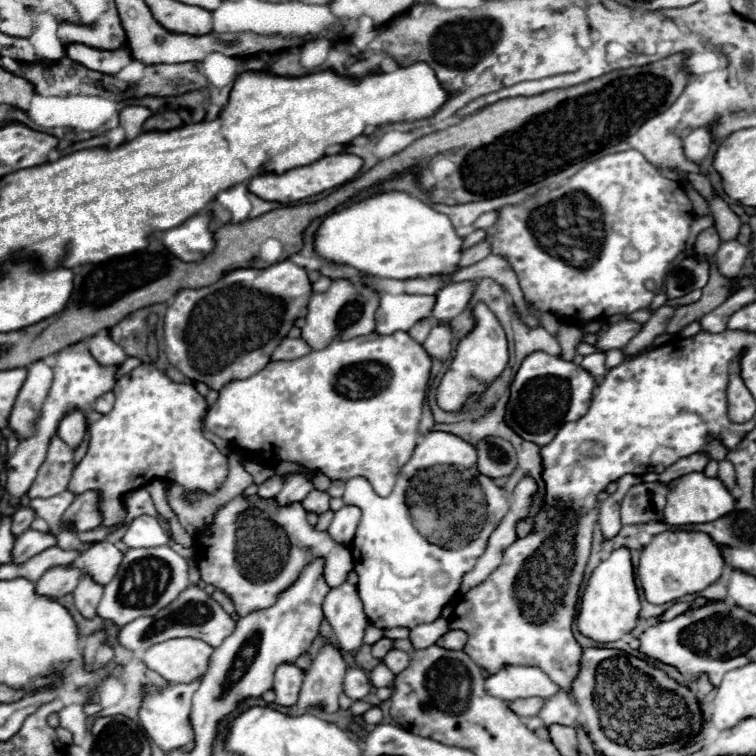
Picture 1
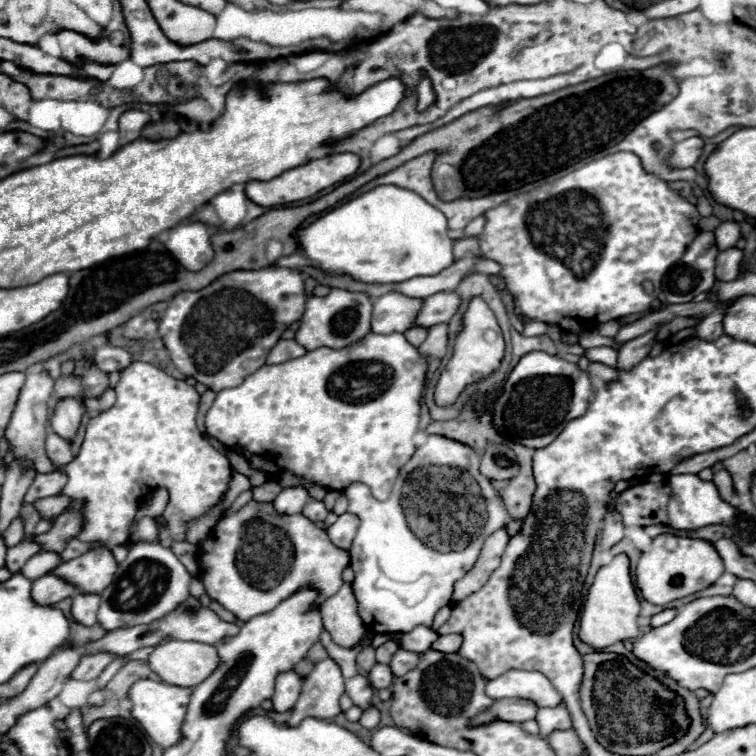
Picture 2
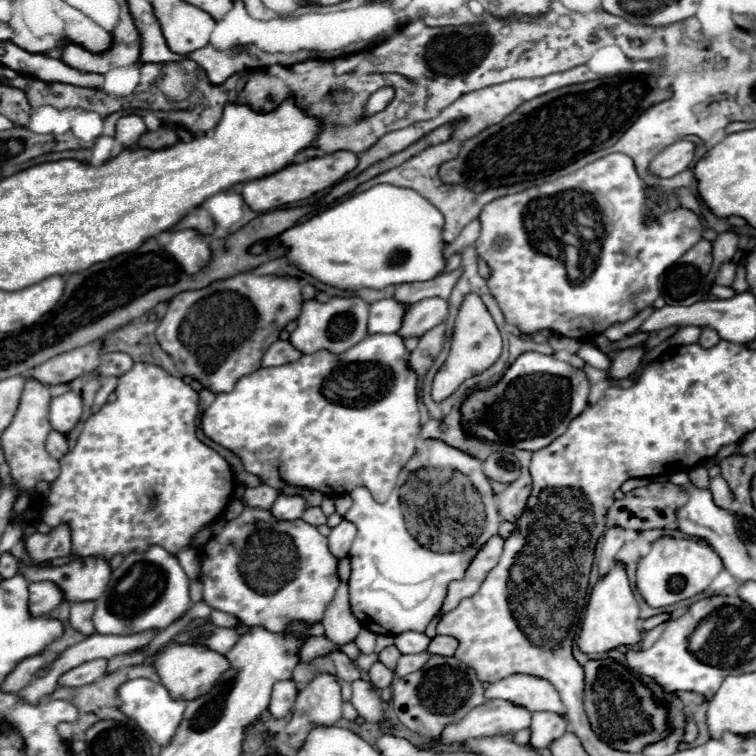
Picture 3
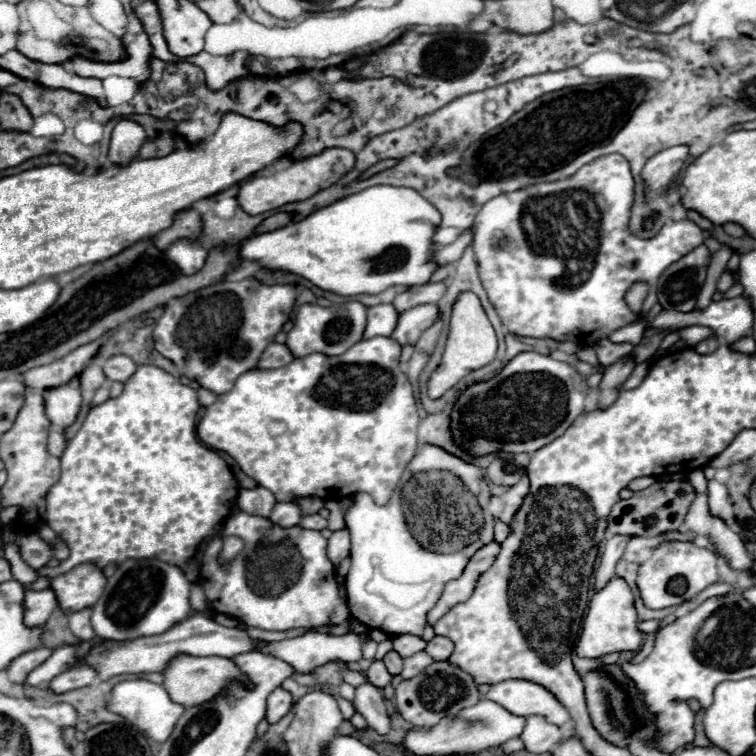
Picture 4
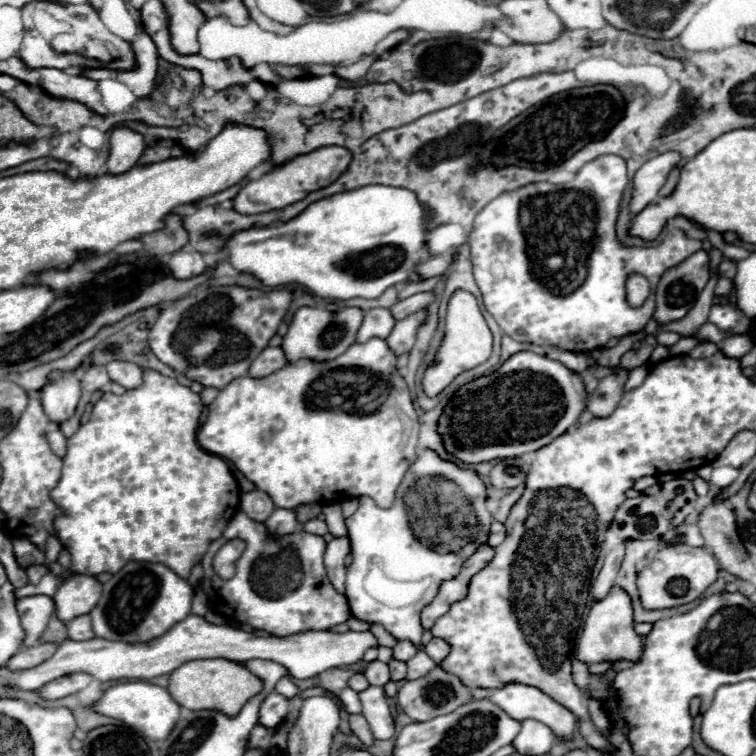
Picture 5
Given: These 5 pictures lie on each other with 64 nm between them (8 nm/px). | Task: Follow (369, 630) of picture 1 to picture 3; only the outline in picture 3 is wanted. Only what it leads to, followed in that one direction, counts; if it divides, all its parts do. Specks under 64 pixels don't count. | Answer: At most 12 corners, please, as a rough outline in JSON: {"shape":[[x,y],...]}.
{"shape":[[332,652],[340,680],[356,682],[362,672],[342,652]]}

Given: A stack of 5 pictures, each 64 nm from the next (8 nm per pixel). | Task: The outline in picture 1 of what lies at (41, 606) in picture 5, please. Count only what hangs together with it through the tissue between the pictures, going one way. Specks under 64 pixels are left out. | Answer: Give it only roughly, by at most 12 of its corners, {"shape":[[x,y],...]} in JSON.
{"shape":[[72,566],[50,568],[36,592],[48,598],[72,594],[80,572]]}

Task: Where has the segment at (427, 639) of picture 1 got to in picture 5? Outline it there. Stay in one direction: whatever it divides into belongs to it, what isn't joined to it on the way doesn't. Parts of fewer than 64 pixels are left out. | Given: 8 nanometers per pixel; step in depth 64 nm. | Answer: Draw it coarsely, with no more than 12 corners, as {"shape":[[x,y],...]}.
{"shape":[[408,642],[394,646],[394,658],[408,662],[418,648]]}

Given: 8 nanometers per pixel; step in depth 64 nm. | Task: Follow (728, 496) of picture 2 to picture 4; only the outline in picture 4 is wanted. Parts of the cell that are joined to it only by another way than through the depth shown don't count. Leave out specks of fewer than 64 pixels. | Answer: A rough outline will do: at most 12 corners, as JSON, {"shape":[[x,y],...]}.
{"shape":[[716,480],[708,482],[710,514],[736,522],[728,490]]}

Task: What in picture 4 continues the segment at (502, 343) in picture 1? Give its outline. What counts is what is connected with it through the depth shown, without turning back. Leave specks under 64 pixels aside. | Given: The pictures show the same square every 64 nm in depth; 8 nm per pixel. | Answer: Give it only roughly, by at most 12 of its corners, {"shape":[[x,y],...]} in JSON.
{"shape":[[462,292],[430,374],[440,398],[496,354],[496,334],[474,292]]}

